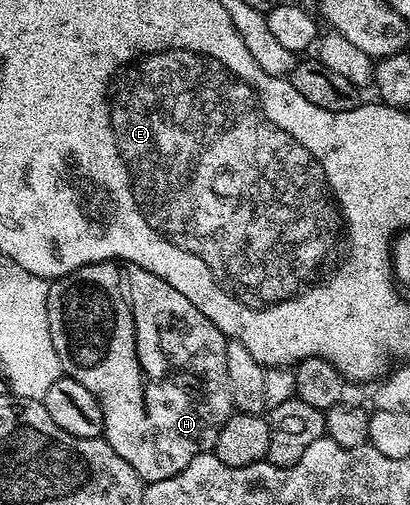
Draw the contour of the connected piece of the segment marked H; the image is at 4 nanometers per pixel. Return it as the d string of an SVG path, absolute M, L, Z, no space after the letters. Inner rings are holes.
M116 260L92 262L89 266L62 275L49 285L48 323L50 340L54 340L54 352L58 352L61 371L67 377L78 380L82 388L90 388L104 413L104 441L110 444L110 448L114 448L114 452L118 452L118 456L122 456L122 460L126 460L126 464L130 464L130 468L134 468L134 472L138 472L138 476L145 483L170 480L170 476L182 472L182 468L186 468L190 460L200 454L209 453L215 447L218 432L222 432L222 424L226 424L226 420L234 413L230 384L226 376L226 348L229 339L225 338L224 333L206 315L198 312L198 308L194 308L194 304L190 304L190 300L186 300L186 296L182 296L178 288L170 288L166 280L146 272L140 266L121 264Z

